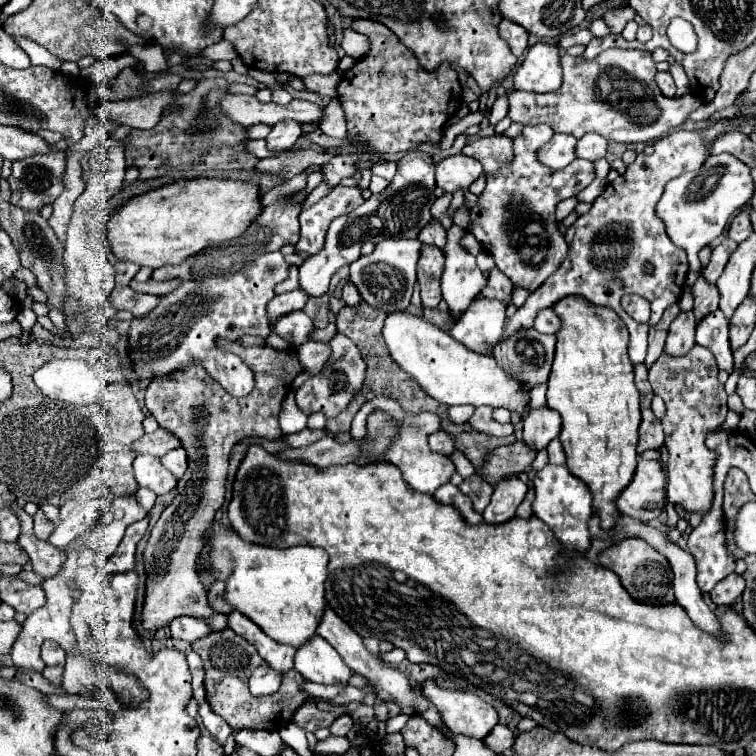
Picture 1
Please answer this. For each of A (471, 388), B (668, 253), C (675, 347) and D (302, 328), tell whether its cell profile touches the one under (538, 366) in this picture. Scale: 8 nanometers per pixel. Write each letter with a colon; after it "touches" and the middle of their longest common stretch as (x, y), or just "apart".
A: touches (510, 371)
B: touches (514, 334)
C: apart
D: apart

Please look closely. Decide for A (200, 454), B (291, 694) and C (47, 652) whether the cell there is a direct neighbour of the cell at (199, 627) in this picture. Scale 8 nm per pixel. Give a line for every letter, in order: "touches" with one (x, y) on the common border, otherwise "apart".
A: touches (194, 615)
B: touches (202, 637)
C: apart

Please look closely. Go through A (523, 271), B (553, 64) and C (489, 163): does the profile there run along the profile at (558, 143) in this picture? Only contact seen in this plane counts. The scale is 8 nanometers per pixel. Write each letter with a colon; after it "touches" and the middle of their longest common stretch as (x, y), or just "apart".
A: touches (545, 165)
B: apart
C: apart

